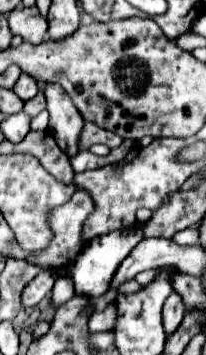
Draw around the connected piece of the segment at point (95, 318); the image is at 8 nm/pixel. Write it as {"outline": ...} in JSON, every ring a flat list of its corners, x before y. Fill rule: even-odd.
{"outline":[[111,301,103,311,97,311,89,319,89,331,99,333,99,331,113,331,117,323,117,303]]}

